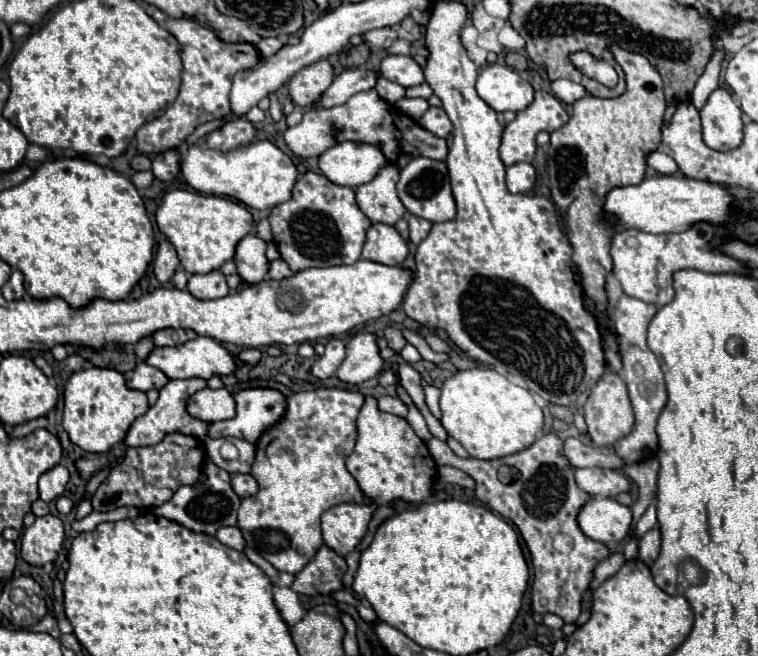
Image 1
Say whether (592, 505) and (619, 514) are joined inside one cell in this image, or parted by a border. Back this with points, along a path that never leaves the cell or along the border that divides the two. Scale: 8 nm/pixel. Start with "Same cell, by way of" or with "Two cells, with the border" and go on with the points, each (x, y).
Same cell, by way of (606, 507)

